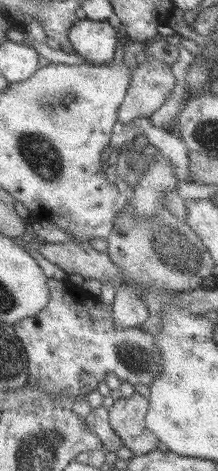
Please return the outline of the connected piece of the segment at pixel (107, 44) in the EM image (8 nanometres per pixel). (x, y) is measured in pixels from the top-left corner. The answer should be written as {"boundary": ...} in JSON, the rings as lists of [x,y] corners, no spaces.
{"boundary":[[[93,19],[78,20],[69,38],[74,52],[94,65],[104,66],[115,59],[115,50],[121,47],[117,21],[97,22]]]}

